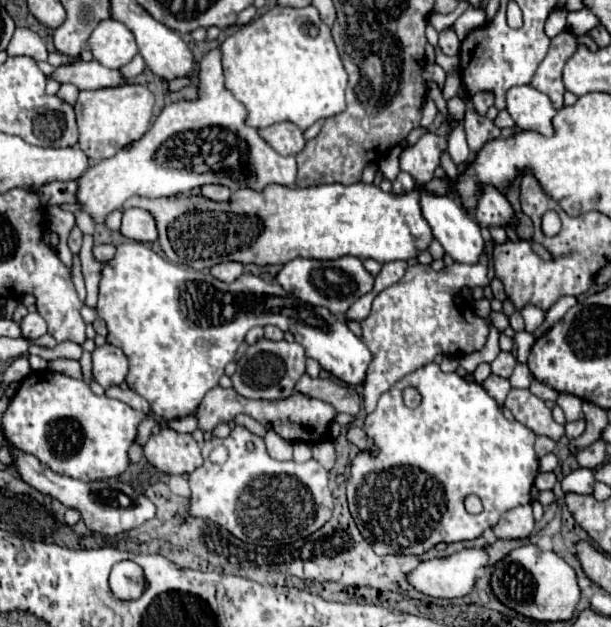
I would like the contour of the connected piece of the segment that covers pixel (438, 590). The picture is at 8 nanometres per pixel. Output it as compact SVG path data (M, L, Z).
M463 549L457 551L449 557L439 557L439 559L429 559L421 561L411 573L407 573L407 581L421 593L437 599L453 599L453 597L463 597L473 589L475 583L475 573L483 569L487 563L487 553L483 549Z

